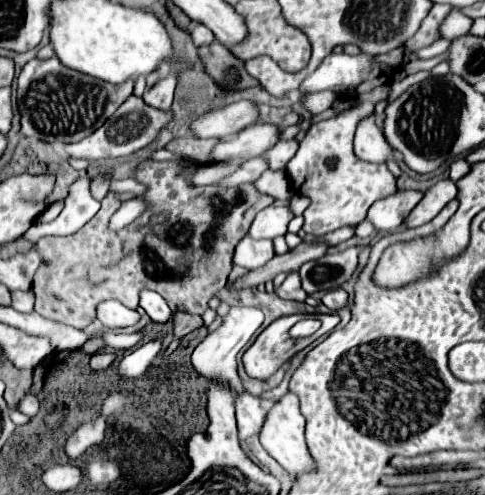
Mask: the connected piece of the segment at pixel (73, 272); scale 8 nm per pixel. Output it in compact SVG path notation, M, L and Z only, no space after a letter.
M143 161L137 171L135 179L149 185L145 197L153 201L153 209L139 217L133 225L121 231L109 231L107 223L113 211L117 209L119 201L115 193L109 193L101 201L99 213L85 223L77 233L69 237L43 237L39 239L37 247L45 261L41 269L37 269L37 277L33 283L35 291L35 311L43 317L57 319L61 323L73 325L77 329L85 329L95 319L95 307L105 299L119 299L129 309L139 307L139 293L143 289L151 289L161 293L175 311L189 311L203 315L209 307L209 299L217 295L219 289L225 287L227 277L233 267L233 255L237 243L247 235L253 217L273 203L273 197L255 191L251 183L239 187L195 187L191 185L183 171L193 173L191 167L181 167L173 161Z

